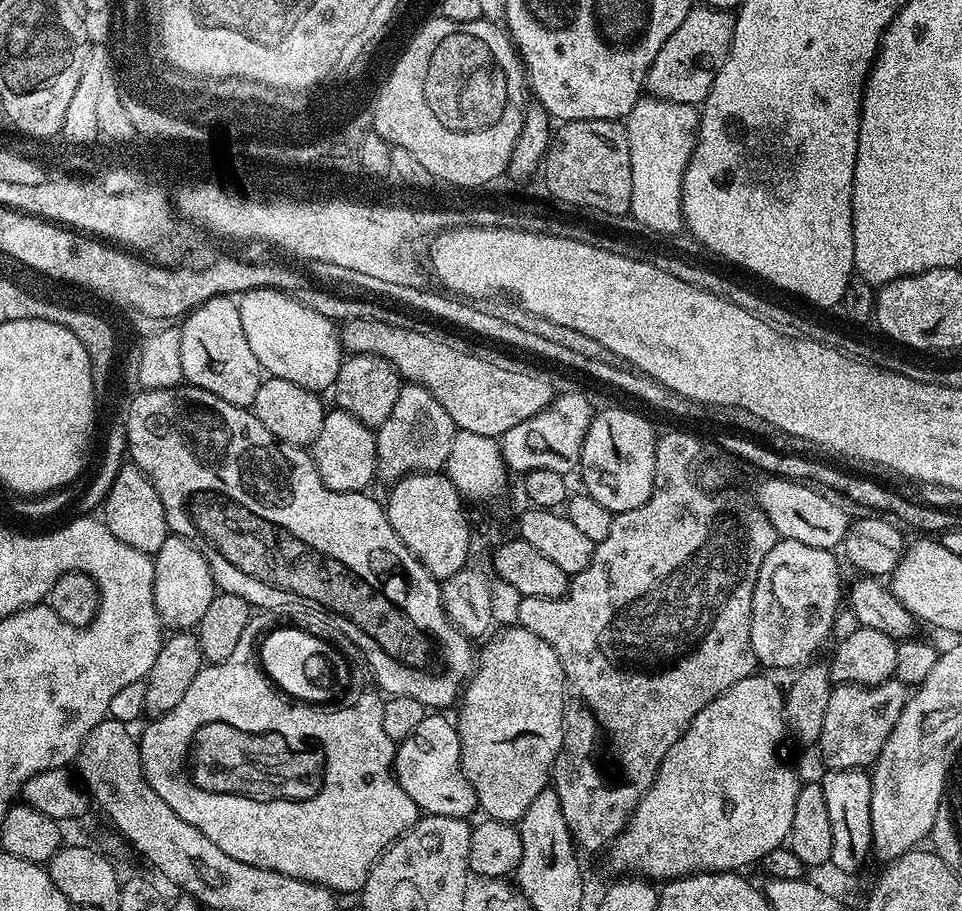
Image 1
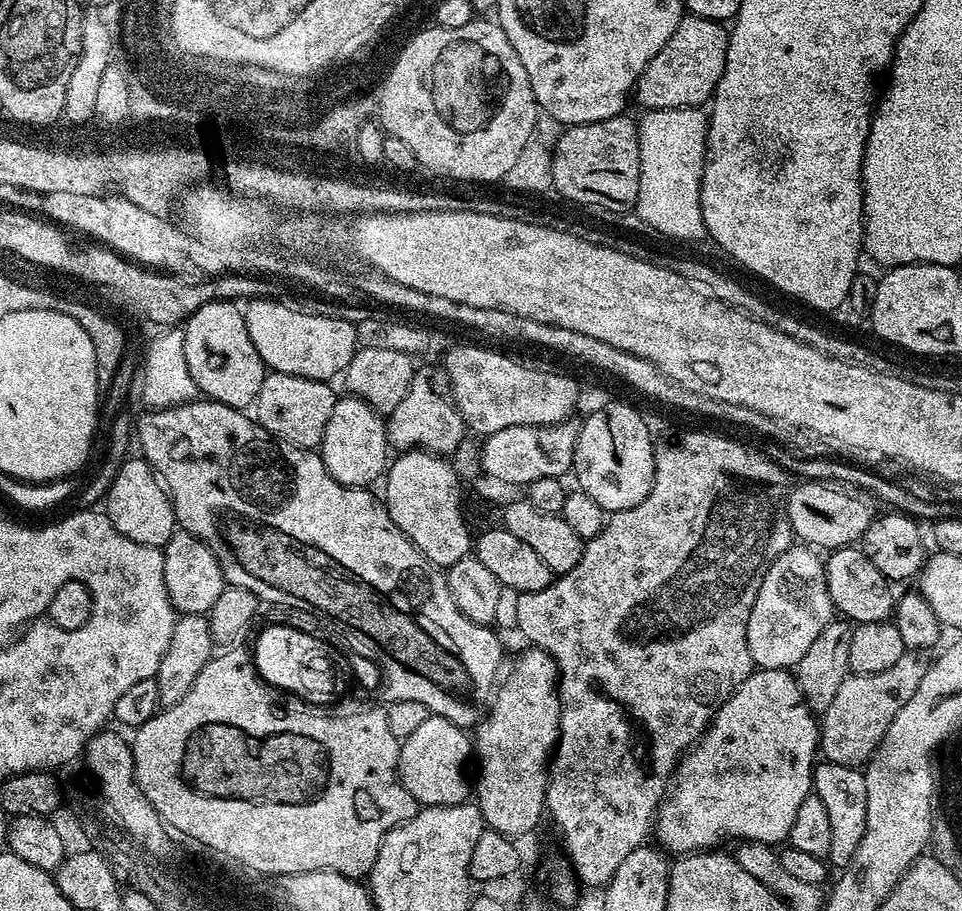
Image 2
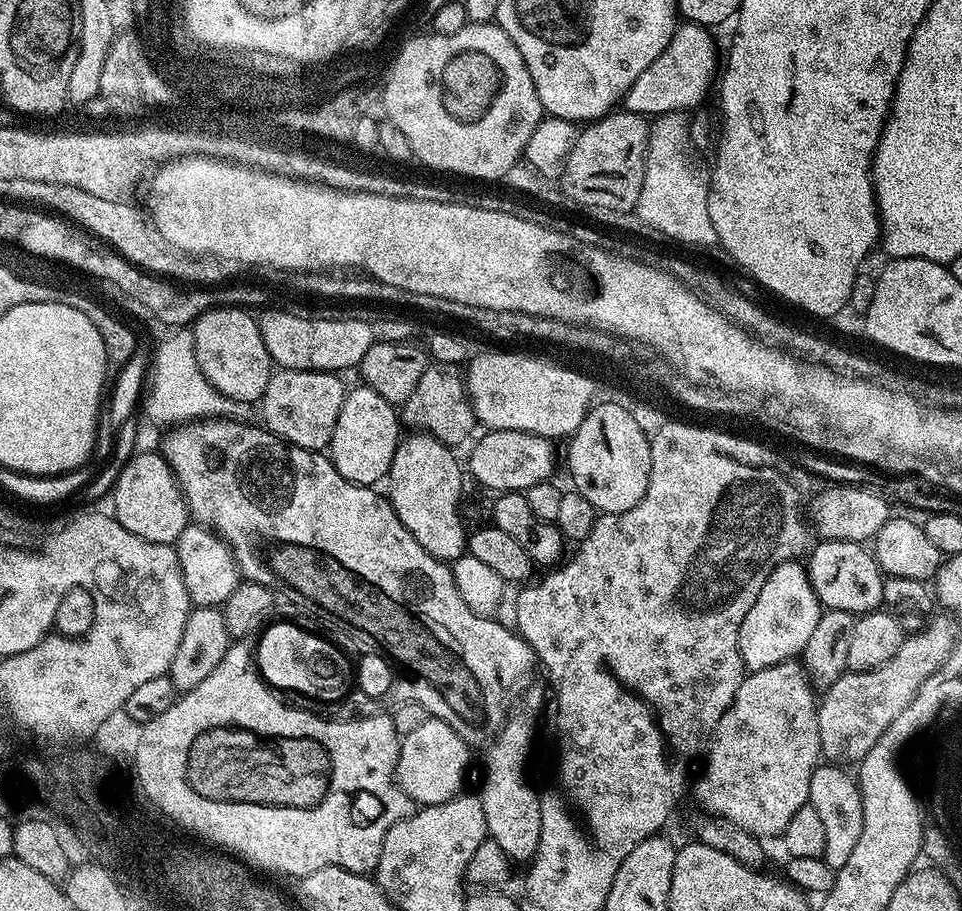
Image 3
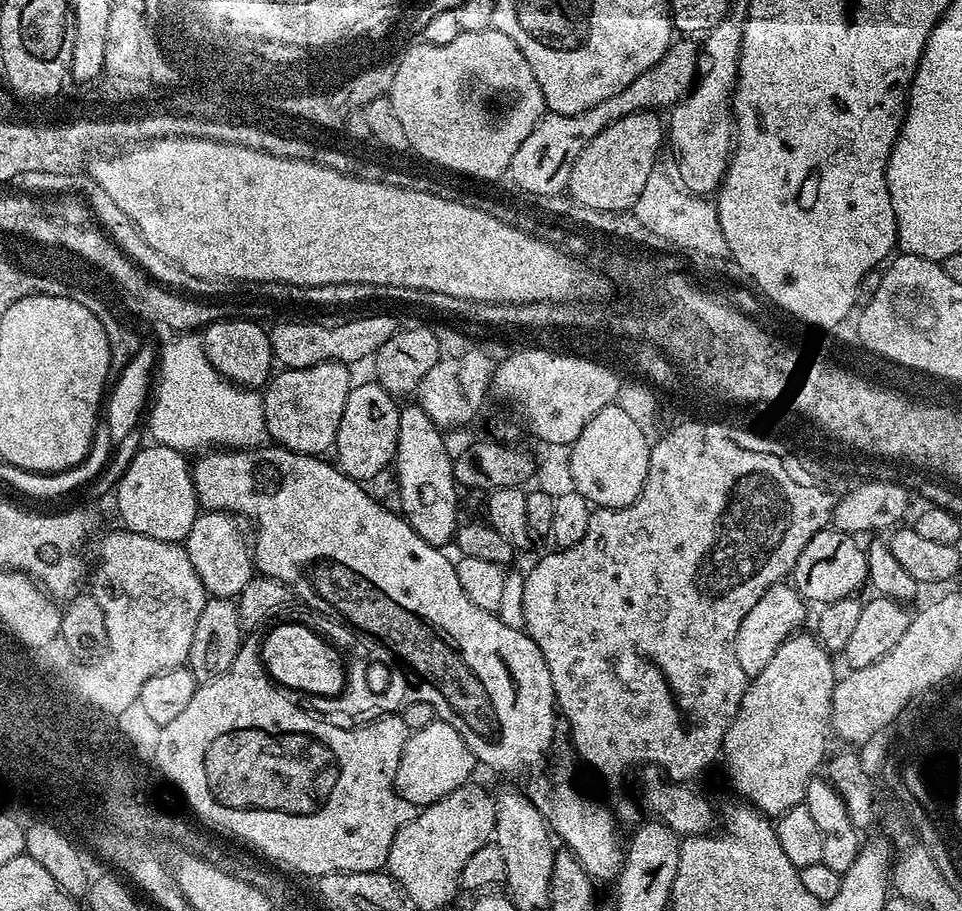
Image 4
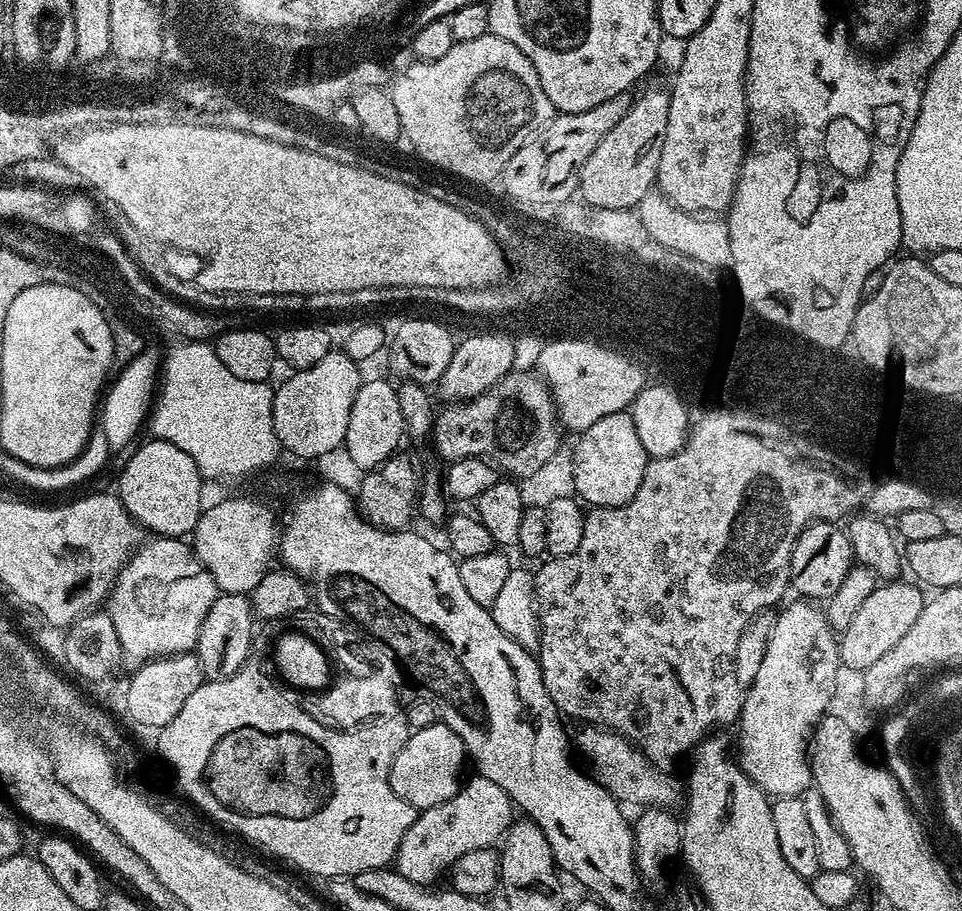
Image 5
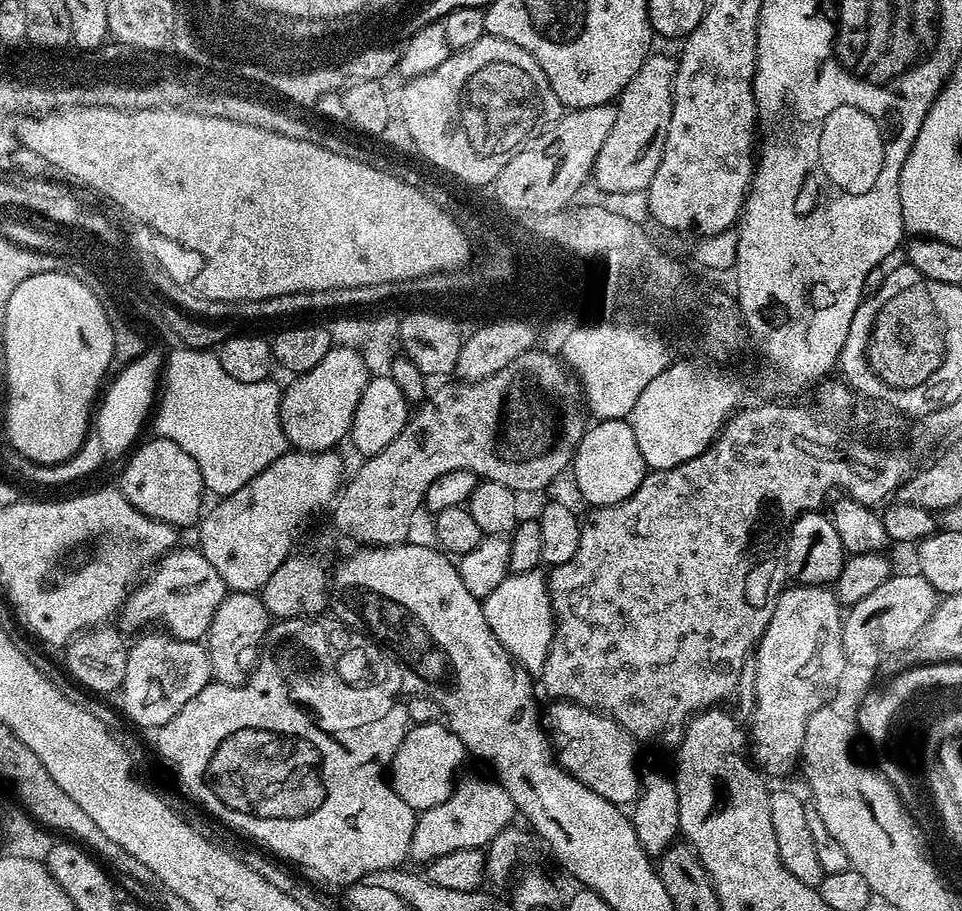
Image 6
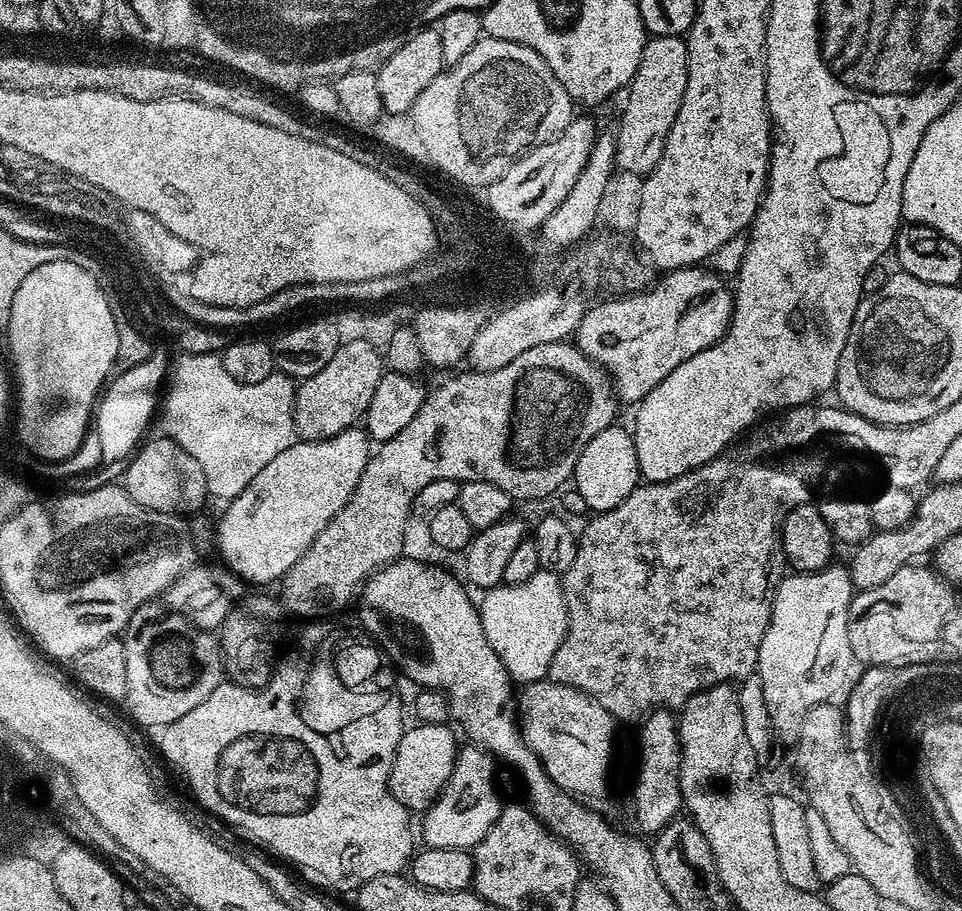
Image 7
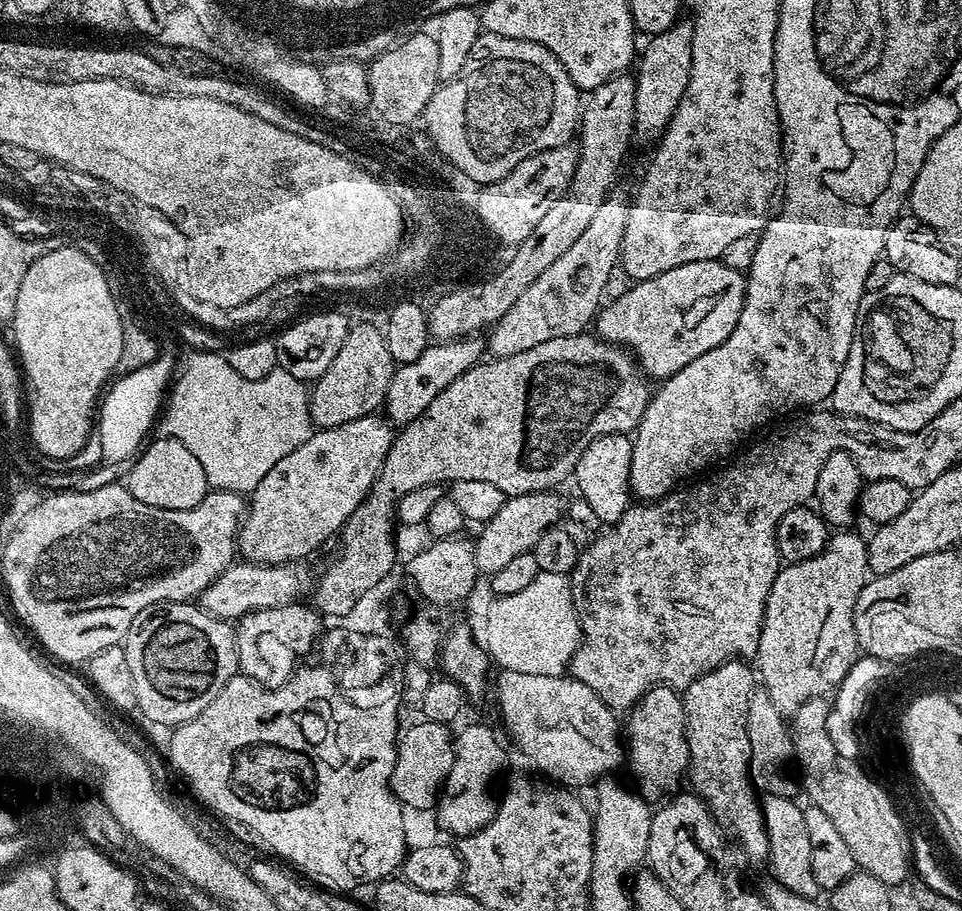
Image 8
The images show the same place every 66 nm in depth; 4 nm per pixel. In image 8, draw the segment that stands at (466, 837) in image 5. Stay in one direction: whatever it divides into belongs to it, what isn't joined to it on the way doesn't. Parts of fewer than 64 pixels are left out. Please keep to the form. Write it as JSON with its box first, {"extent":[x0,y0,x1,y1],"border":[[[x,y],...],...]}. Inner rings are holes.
{"extent":[434,724,508,838],"border":[[[468,724],[460,733],[457,731],[452,749],[454,762],[450,766],[450,774],[444,780],[434,815],[442,831],[449,832],[455,838],[463,838],[492,821],[497,805],[494,792],[492,796],[492,779],[503,770],[508,752],[500,745],[495,730],[484,724]]]}

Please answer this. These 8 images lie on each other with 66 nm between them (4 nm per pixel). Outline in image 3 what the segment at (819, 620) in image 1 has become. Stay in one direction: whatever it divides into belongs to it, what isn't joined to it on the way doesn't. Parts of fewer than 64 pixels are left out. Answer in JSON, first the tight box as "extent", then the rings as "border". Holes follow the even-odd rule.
{"extent":[738,560,822,672],"border":[[[787,560],[779,564],[766,578],[766,586],[754,598],[754,606],[750,606],[750,614],[742,618],[742,626],[738,630],[738,650],[748,672],[757,672],[780,664],[784,660],[791,660],[803,653],[806,642],[810,642],[810,634],[814,634],[814,626],[818,626],[818,618],[822,611],[820,599],[814,594],[810,586],[807,567],[796,560]]]}

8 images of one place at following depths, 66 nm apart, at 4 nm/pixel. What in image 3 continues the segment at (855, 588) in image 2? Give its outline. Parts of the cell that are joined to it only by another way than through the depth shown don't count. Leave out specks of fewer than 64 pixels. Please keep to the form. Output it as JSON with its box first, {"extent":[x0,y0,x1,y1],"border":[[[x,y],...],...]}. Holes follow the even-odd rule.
{"extent":[806,540,886,614],"border":[[[820,540],[817,545],[807,553],[806,567],[810,586],[821,605],[825,609],[846,610],[853,614],[877,611],[884,603],[886,578],[875,555],[859,540]]]}

